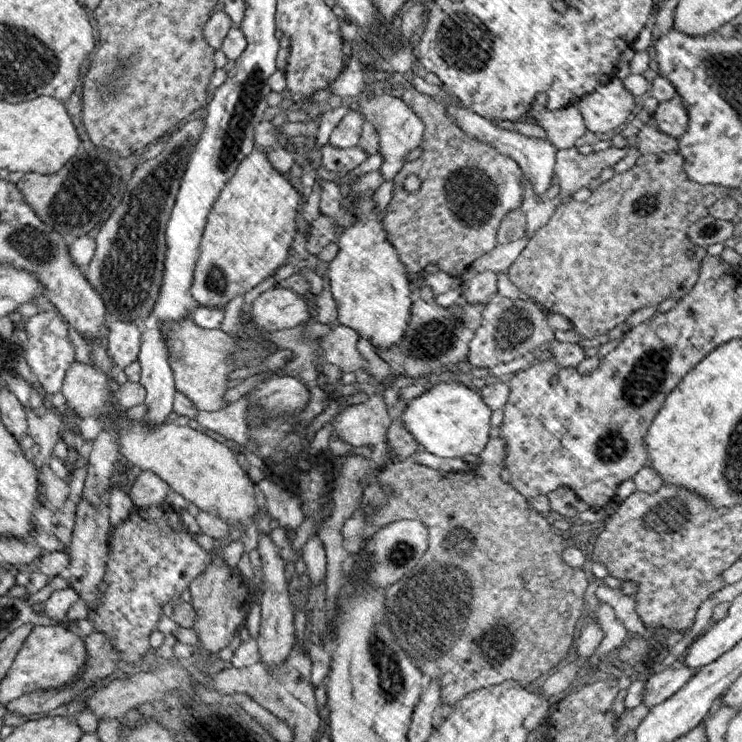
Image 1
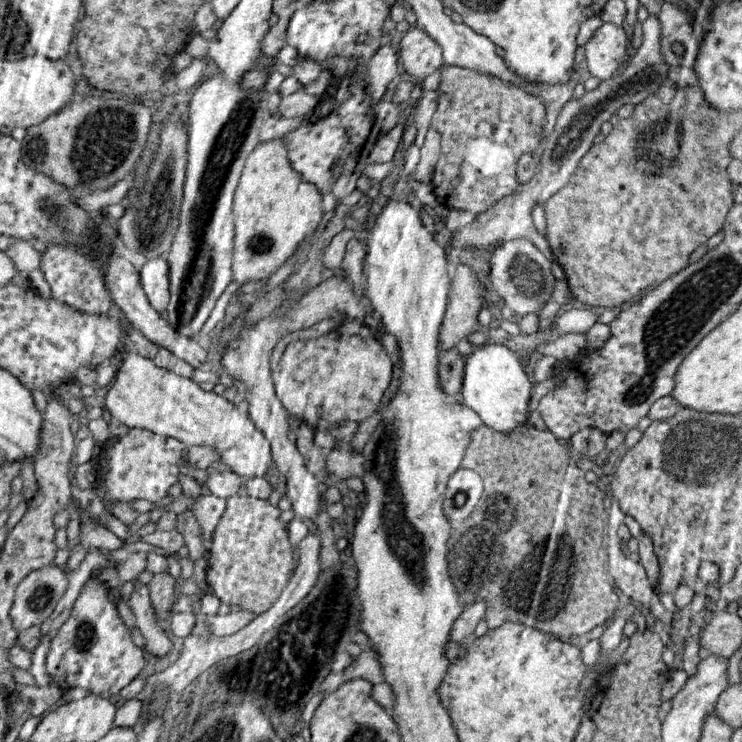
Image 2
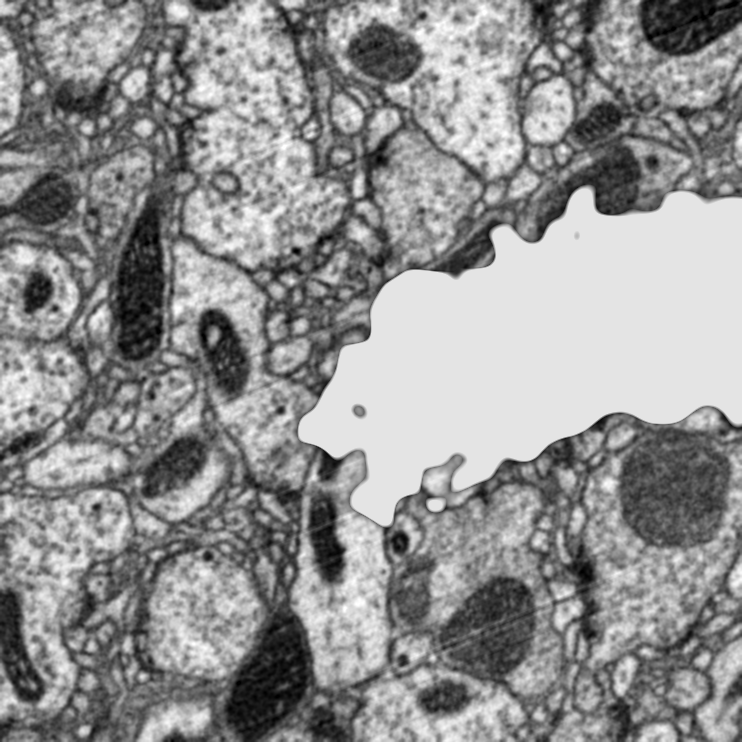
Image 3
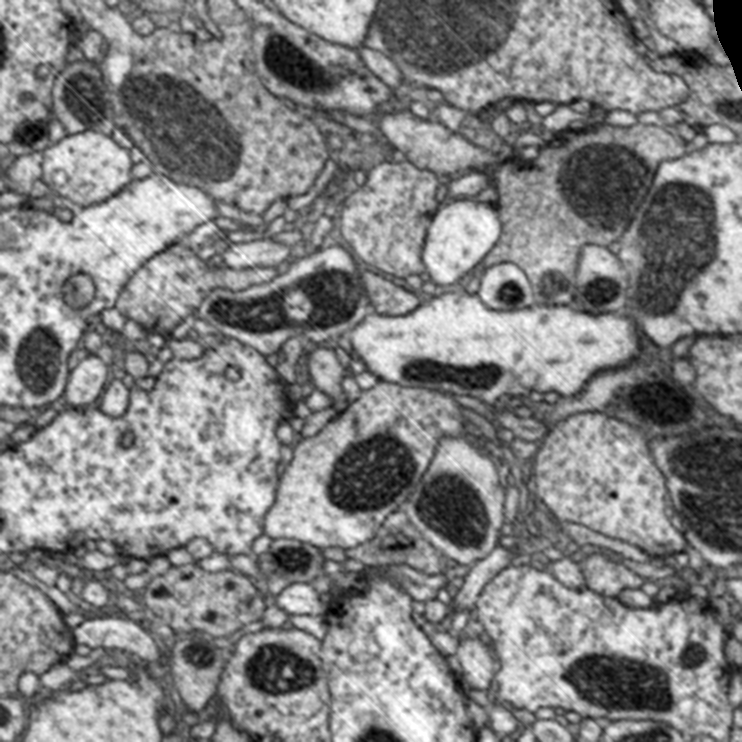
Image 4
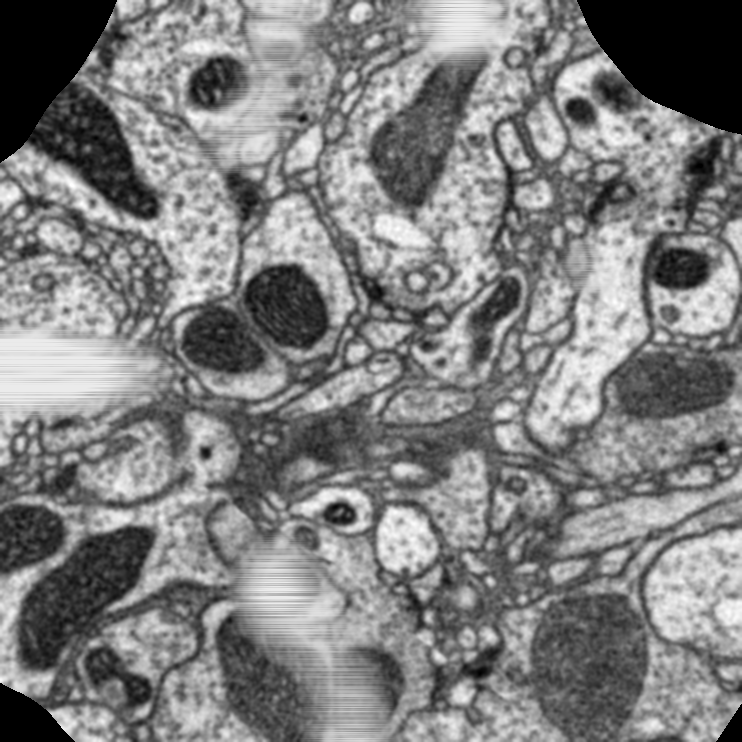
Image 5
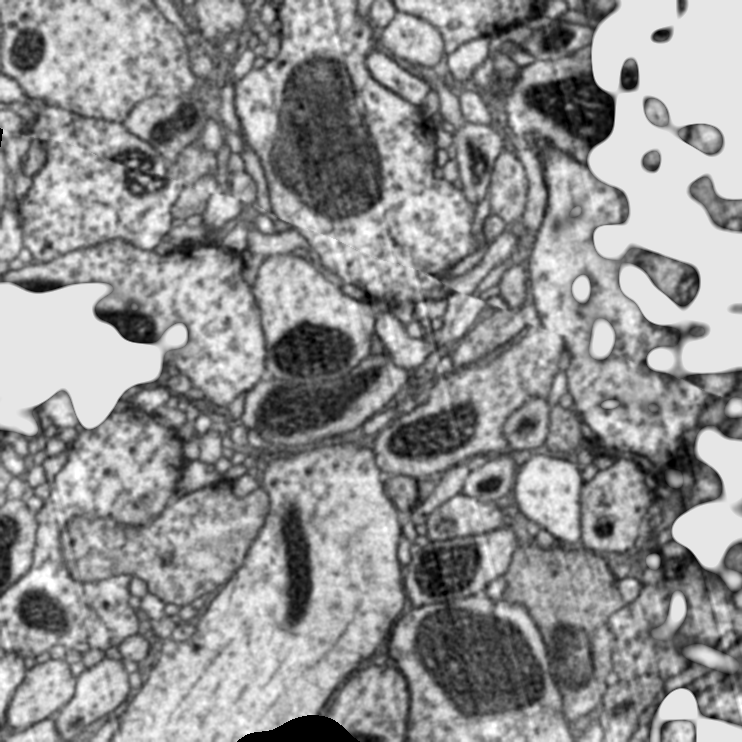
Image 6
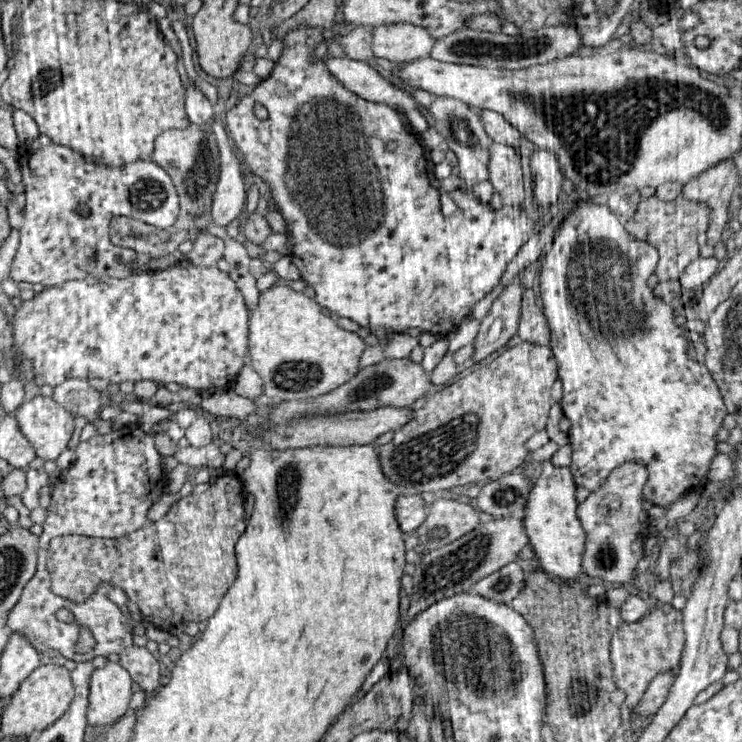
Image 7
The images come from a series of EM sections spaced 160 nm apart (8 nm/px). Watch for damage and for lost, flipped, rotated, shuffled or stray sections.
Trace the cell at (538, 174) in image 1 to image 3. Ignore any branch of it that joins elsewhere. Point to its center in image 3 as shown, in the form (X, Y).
(381, 122)

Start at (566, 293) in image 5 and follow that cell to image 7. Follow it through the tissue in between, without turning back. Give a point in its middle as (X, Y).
(505, 169)

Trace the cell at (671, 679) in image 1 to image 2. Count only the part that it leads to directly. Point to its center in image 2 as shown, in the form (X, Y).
(723, 636)

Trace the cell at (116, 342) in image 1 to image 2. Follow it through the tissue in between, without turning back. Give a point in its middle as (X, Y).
(154, 275)

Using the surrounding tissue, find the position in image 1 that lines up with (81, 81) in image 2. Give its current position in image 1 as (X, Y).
(84, 125)

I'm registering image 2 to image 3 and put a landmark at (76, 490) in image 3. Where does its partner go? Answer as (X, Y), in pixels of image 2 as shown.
(144, 427)

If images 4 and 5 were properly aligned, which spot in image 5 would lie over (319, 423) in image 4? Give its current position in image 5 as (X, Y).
(357, 291)

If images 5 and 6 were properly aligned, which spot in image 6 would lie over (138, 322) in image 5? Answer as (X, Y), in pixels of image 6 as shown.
(197, 441)

